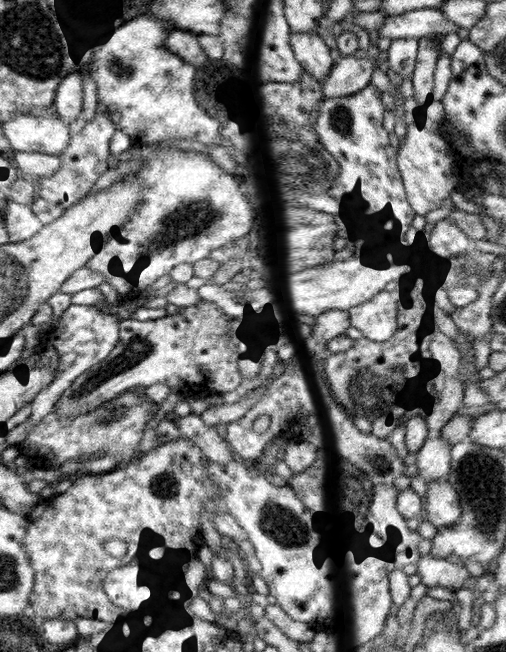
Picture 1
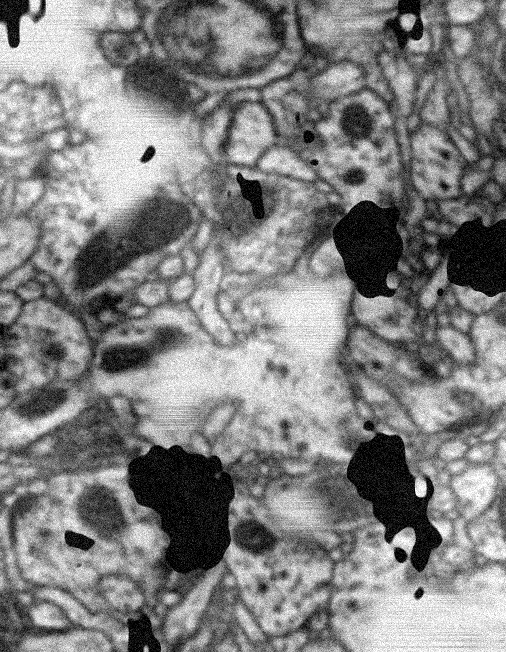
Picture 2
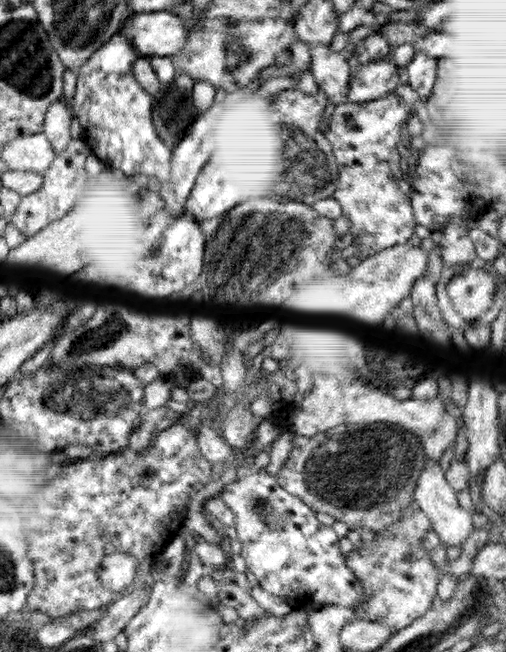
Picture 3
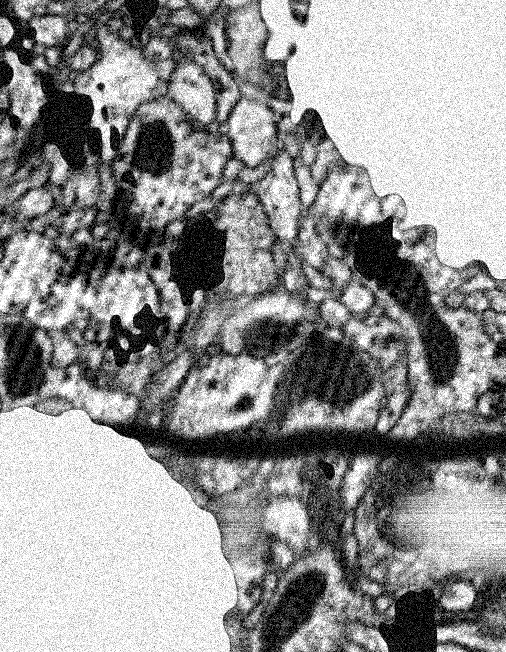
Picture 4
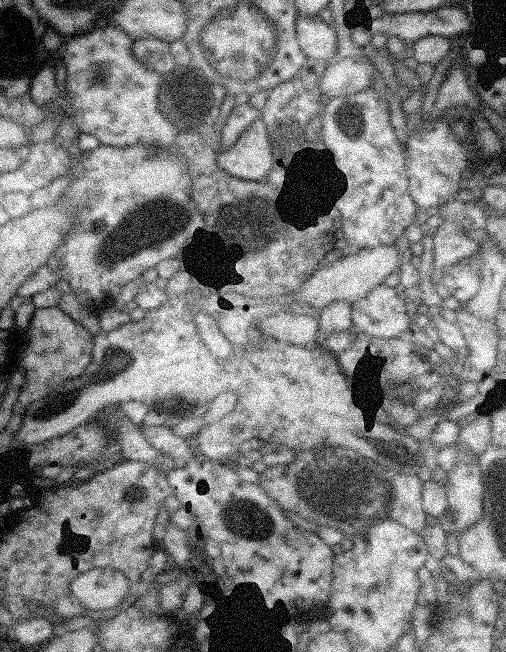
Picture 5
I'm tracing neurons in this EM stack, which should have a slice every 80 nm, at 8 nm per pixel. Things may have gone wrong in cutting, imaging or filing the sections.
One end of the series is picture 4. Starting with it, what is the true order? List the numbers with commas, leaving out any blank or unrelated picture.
4, 2, 5, 1, 3

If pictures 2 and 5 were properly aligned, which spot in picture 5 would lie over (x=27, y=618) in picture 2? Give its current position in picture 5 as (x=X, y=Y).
(x=7, y=630)

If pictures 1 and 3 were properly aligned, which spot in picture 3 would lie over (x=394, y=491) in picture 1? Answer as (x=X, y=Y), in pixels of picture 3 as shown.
(x=438, y=455)

